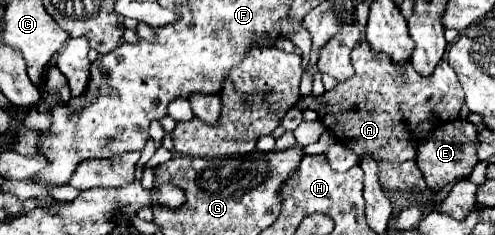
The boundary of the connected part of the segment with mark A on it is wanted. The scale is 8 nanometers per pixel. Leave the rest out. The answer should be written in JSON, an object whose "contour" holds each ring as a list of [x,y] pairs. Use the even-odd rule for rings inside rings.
{"contour":[[[362,42],[352,52],[352,66],[356,74],[336,84],[322,96],[302,96],[298,110],[316,110],[326,124],[328,116],[334,116],[330,130],[344,146],[350,146],[358,158],[370,156],[378,162],[380,184],[392,194],[414,196],[426,190],[424,176],[416,166],[416,138],[428,136],[438,122],[458,118],[460,106],[464,104],[464,92],[456,78],[454,68],[446,58],[436,66],[434,74],[420,76],[412,64],[396,70],[396,64],[388,56],[372,56],[368,42]]]}

